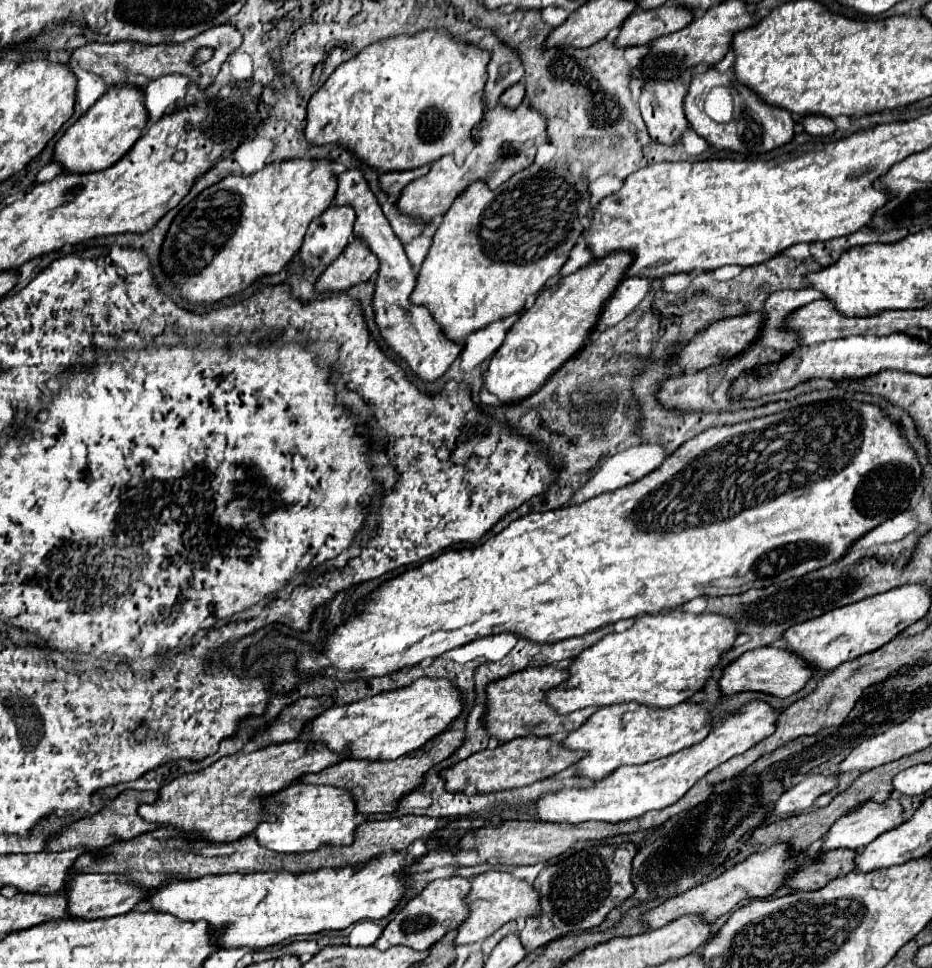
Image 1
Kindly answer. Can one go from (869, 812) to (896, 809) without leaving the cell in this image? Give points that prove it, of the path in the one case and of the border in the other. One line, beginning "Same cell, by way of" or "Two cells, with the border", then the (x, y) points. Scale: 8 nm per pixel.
Same cell, by way of (882, 819)

